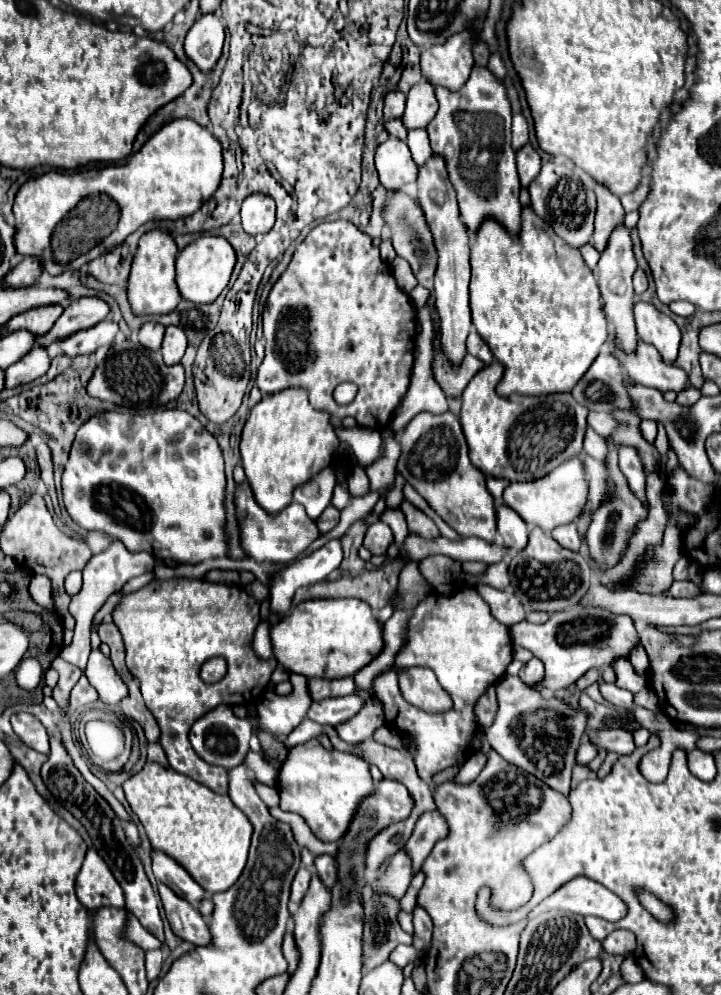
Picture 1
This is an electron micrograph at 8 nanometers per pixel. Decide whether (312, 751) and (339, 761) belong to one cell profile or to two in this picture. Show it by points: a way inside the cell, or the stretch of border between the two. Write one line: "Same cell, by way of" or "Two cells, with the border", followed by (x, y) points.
Same cell, by way of (336, 770), (342, 761)

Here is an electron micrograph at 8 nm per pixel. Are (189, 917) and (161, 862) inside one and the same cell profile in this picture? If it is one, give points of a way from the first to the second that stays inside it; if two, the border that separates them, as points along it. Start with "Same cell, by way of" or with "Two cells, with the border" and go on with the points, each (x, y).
Two cells, with the border (159, 883), (165, 884), (168, 888), (172, 889), (172, 892), (180, 896), (181, 899), (187, 900), (190, 904), (198, 907)

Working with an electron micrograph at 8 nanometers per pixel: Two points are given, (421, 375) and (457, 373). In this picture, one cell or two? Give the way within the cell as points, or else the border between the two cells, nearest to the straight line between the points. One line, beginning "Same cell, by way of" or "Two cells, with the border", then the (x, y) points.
Two cells, with the border (435, 335), (434, 340), (432, 340), (434, 342), (434, 356), (432, 358), (433, 379), (440, 385), (442, 392), (444, 392), (448, 399)

